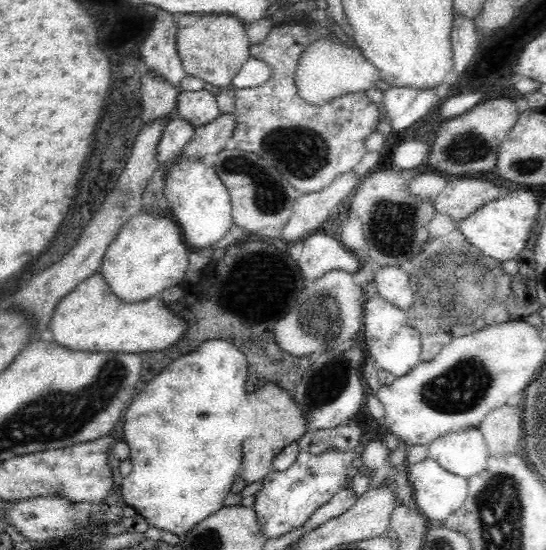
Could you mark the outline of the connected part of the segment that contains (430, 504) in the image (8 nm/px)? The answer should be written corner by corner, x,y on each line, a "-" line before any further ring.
430,457
420,463
409,465
407,474
417,509
429,522
443,522
449,515
456,513
466,502
468,495
467,479
446,471

